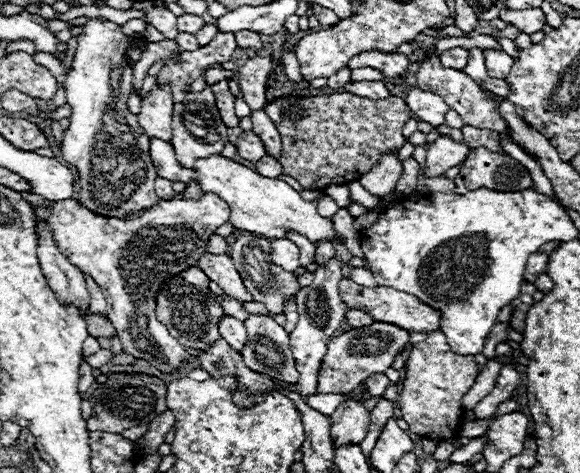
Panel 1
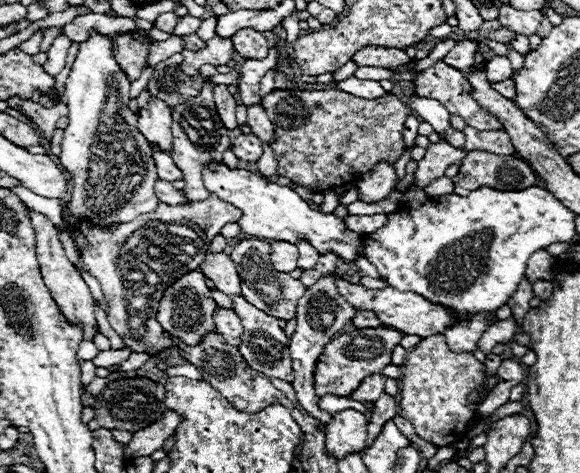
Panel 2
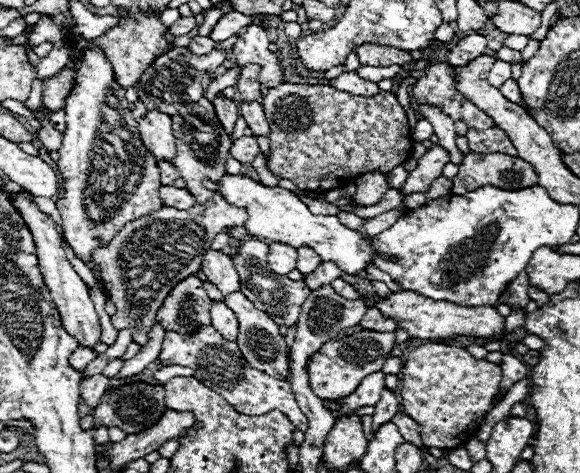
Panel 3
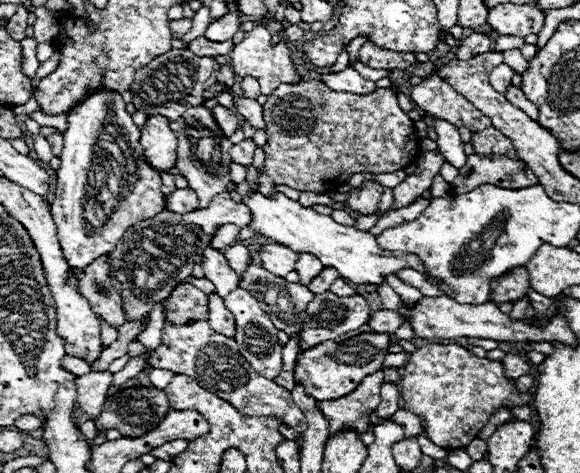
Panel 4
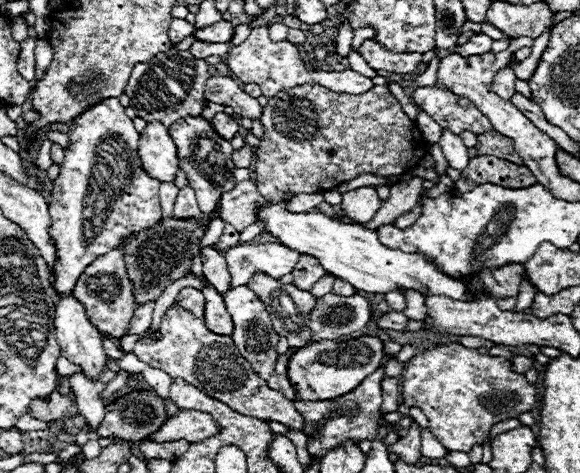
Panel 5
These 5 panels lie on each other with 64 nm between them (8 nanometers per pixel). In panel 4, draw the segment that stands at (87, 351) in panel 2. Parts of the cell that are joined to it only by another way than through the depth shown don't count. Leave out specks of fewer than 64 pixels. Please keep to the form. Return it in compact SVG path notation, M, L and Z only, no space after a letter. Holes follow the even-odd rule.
M66 356L66 358L62 358L64 362L64 366L66 366L66 370L70 370L70 372L74 372L74 374L78 374L78 376L82 376L82 374L86 374L86 372L90 372L90 366L86 364L86 360L84 358L74 358L74 356Z

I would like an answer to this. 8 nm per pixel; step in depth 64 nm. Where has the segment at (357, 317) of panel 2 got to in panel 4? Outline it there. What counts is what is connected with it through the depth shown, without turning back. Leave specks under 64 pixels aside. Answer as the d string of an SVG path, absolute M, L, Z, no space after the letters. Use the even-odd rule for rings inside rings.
M376 310L372 314L372 318L368 320L368 326L374 332L394 332L402 324L404 324L402 316L398 312L394 312L394 310Z

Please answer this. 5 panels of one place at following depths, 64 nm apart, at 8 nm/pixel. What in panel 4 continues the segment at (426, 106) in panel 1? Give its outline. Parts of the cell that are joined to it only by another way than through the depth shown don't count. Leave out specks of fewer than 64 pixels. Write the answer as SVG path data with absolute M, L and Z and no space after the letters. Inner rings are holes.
M432 116L432 122L434 122L434 130L438 134L438 140L436 140L438 150L442 150L448 164L452 164L454 168L462 168L466 164L466 154L464 154L458 130L450 122L434 118L434 116Z

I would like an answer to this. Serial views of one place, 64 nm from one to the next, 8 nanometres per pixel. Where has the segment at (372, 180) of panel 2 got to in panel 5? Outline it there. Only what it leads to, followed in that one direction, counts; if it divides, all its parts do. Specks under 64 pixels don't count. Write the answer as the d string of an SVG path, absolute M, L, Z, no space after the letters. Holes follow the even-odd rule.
M362 186L362 188L342 194L340 206L342 206L342 212L346 218L364 224L378 212L380 198L372 186Z

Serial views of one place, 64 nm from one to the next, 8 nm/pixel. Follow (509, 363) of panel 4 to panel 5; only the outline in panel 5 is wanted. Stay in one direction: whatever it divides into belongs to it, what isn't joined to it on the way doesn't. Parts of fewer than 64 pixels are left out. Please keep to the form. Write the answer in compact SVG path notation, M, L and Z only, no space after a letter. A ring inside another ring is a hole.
M514 356L514 358L510 358L510 364L512 364L512 370L514 370L514 372L526 374L526 372L534 366L534 358L528 358L528 356Z

